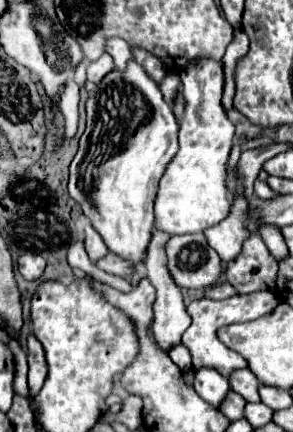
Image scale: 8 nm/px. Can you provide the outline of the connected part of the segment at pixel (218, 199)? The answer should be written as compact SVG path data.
M200 58L188 68L180 70L182 94L186 98L184 118L180 122L180 150L168 164L154 212L156 228L168 234L194 234L222 222L232 206L232 194L226 184L228 156L234 146L234 124L226 118L220 104L224 90L222 62L214 58Z

